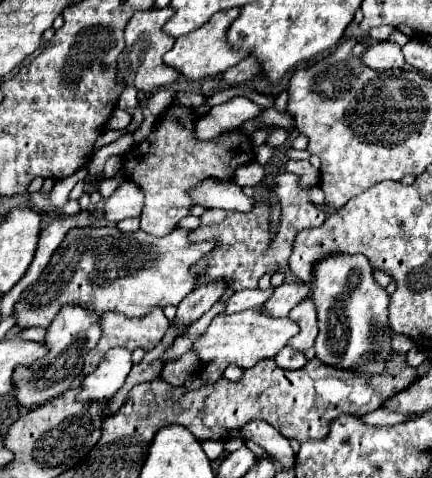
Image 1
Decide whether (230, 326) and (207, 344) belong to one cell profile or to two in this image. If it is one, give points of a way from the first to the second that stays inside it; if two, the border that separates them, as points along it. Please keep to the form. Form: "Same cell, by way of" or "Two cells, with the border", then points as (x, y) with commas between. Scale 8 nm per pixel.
Same cell, by way of (219, 337)

